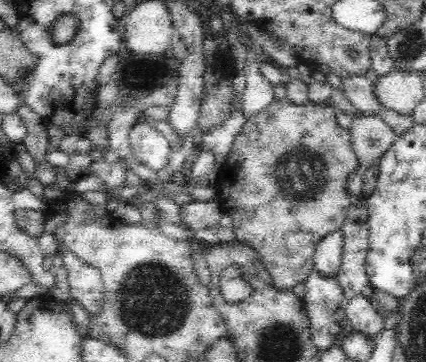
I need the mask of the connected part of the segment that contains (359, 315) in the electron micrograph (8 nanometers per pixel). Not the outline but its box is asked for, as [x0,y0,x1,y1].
[346,296,384,338]

